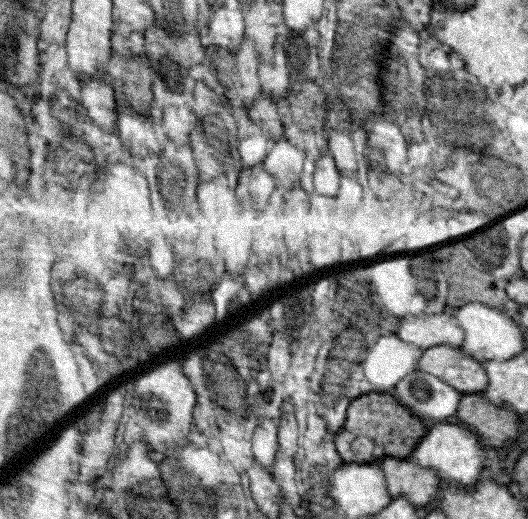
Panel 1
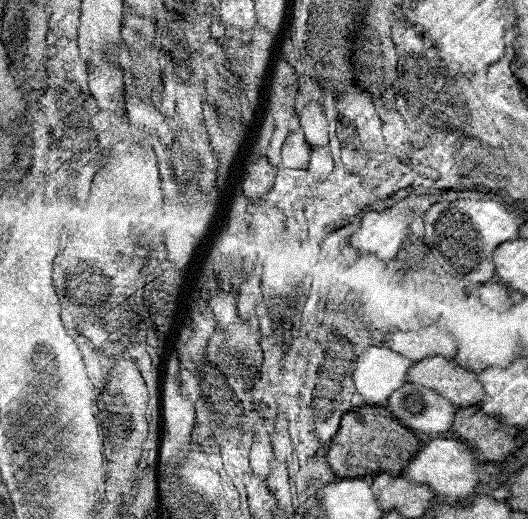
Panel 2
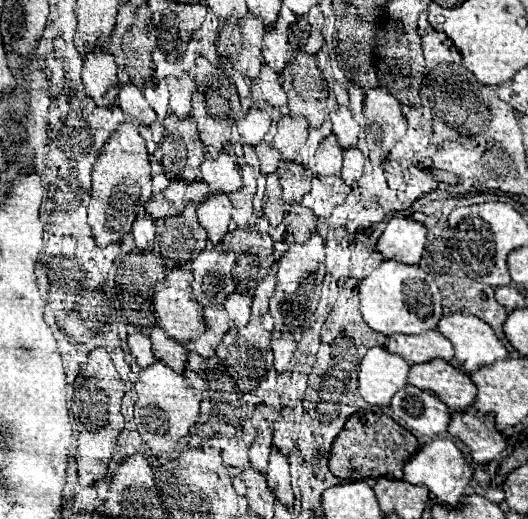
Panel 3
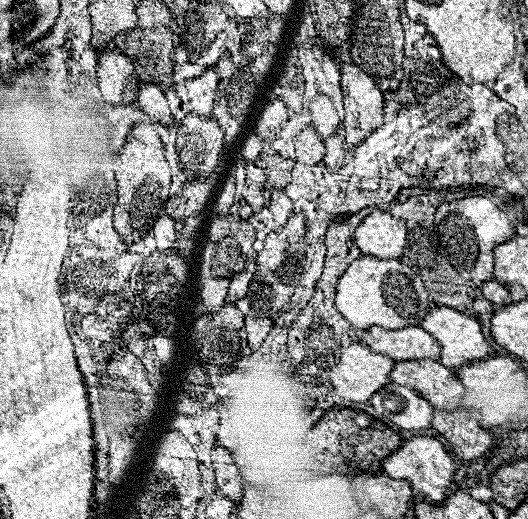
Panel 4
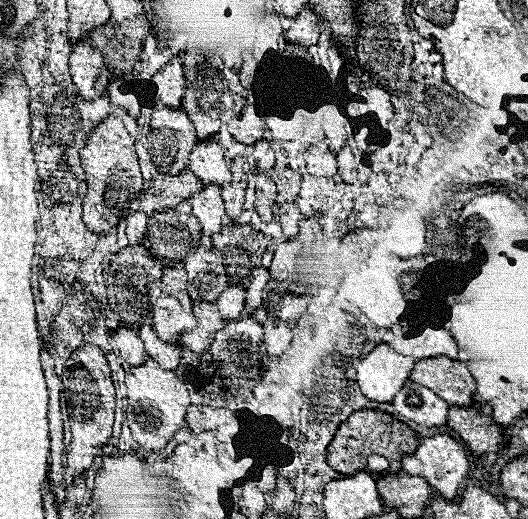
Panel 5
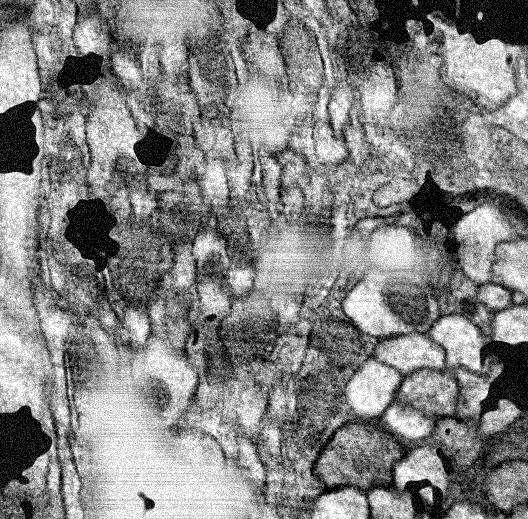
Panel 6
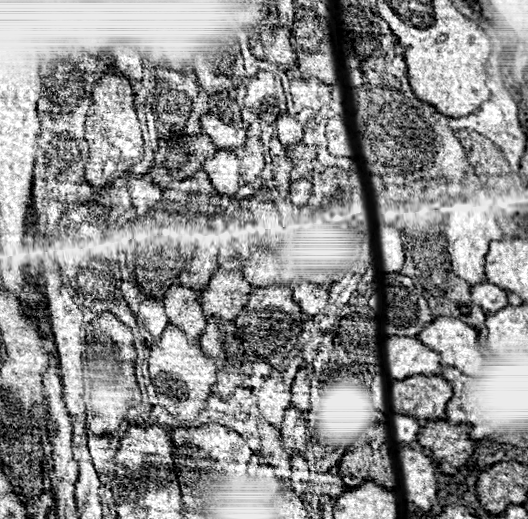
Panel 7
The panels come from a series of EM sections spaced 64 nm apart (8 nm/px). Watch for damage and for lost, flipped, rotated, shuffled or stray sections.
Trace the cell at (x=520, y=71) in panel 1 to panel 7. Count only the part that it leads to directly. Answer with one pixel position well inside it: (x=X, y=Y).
(x=446, y=63)

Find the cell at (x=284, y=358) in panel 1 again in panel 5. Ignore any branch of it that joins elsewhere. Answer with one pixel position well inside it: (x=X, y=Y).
(x=278, y=336)

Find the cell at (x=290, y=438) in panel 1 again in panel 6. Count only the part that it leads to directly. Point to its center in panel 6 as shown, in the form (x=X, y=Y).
(x=277, y=410)

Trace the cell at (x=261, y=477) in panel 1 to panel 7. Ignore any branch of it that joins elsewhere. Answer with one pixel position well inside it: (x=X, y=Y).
(x=273, y=453)

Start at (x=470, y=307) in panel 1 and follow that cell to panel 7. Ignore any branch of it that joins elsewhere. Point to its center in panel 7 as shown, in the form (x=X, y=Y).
(x=457, y=341)

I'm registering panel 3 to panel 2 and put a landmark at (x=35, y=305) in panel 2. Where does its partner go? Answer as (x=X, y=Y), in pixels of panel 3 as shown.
(x=19, y=302)

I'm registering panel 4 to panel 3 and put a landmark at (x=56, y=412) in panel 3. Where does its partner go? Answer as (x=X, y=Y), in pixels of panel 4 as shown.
(x=85, y=422)

